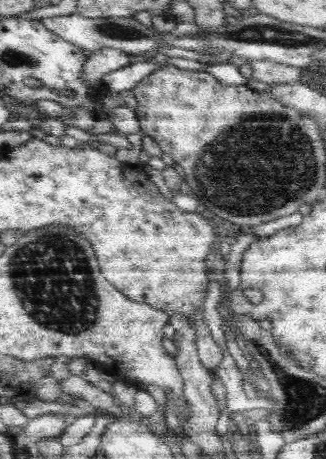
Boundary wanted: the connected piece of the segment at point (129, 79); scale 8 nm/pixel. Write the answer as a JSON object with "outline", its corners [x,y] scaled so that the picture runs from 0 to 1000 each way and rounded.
{"outline":[[[433,129],[426,135],[402,137],[390,146],[325,159],[307,179],[328,185],[337,205],[362,200],[399,200],[436,172],[454,166],[457,155],[485,153],[500,146],[466,129]]]}

